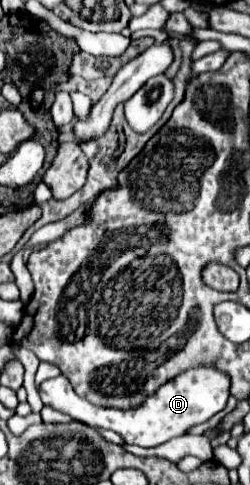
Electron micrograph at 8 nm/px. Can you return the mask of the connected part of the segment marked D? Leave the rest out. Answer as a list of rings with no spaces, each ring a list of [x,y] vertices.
[[[205,367],[189,369],[189,371],[181,373],[179,377],[175,377],[173,381],[159,387],[157,393],[147,397],[147,401],[143,405],[131,407],[127,411],[103,409],[103,407],[97,407],[97,405],[85,401],[83,397],[77,397],[71,383],[63,375],[43,381],[39,387],[39,395],[45,405],[49,405],[61,413],[67,413],[81,423],[111,429],[111,431],[119,433],[125,443],[133,443],[139,447],[155,447],[173,437],[183,435],[191,425],[203,423],[211,415],[219,413],[225,407],[227,397],[229,397],[229,375],[219,373],[215,369],[205,369]]]

